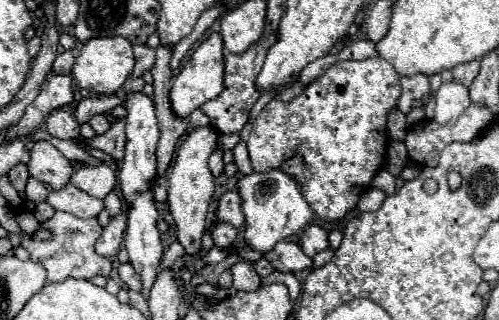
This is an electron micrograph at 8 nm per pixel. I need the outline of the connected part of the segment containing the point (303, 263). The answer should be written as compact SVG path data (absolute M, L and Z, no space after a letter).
M282 240L264 256L278 272L300 272L312 266L312 260L302 252L302 248L290 240Z

